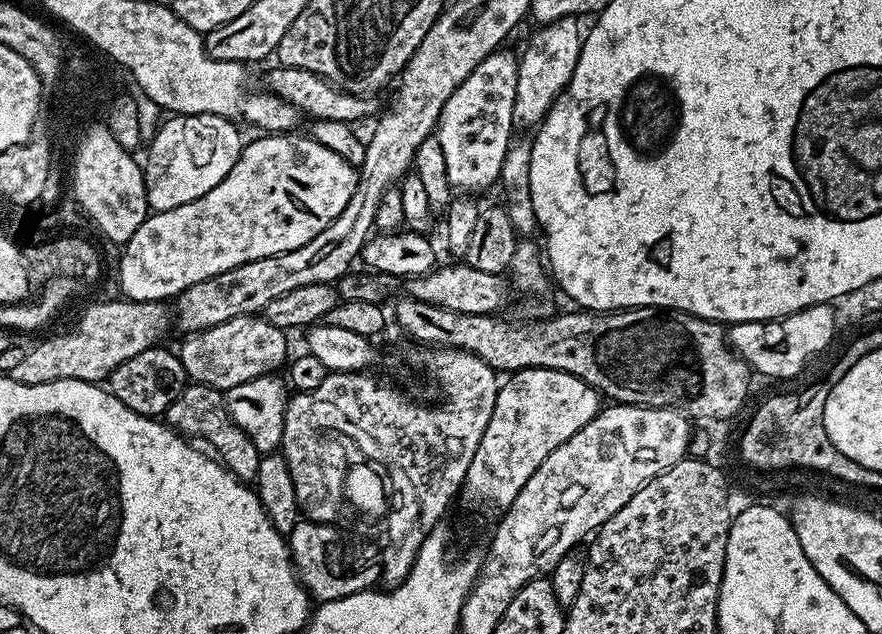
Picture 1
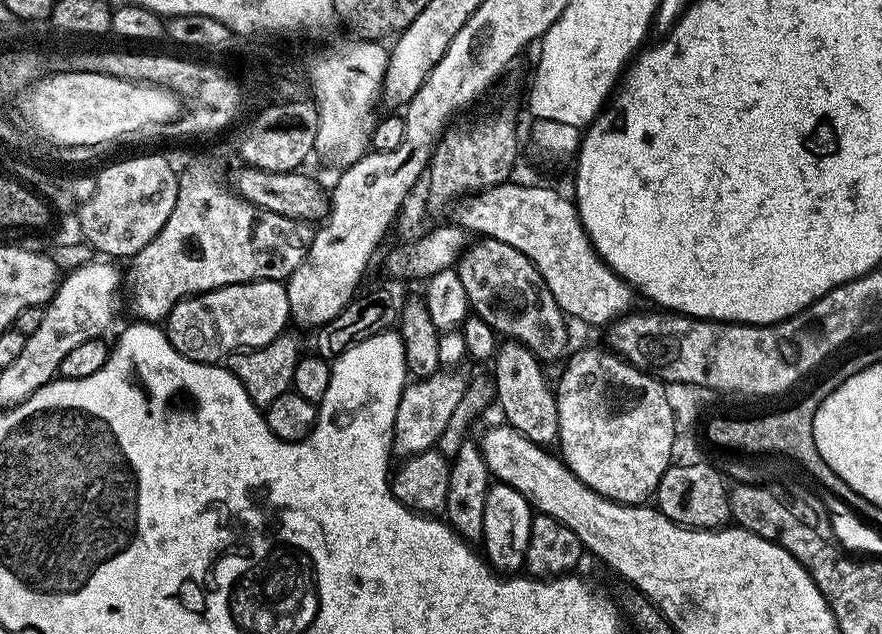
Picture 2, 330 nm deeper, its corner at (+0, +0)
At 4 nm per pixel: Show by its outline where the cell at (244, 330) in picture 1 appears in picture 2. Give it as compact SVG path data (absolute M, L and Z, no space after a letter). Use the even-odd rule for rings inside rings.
M251 280L245 284L231 284L225 288L216 288L212 292L202 292L198 296L178 302L170 310L166 321L168 341L186 358L203 364L220 362L232 352L261 348L278 337L285 335L290 324L290 302L288 289L278 280Z

